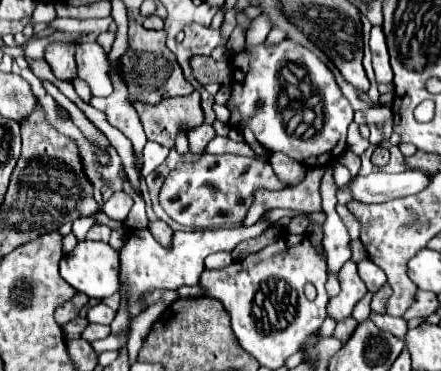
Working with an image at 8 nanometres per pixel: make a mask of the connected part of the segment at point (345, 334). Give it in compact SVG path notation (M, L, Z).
M349 316L349 318L345 318L345 320L341 320L337 326L335 326L335 332L333 332L333 336L337 338L337 340L341 340L341 342L345 342L347 338L349 338L349 334L353 332L353 328L357 326L357 322Z

